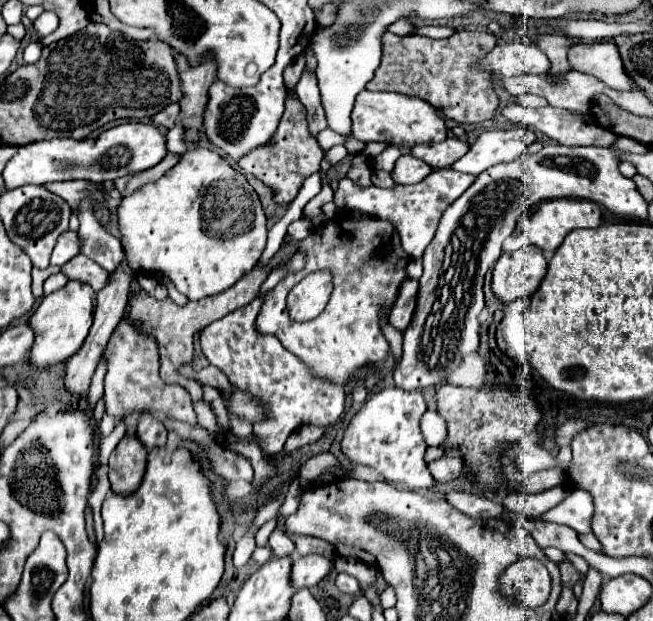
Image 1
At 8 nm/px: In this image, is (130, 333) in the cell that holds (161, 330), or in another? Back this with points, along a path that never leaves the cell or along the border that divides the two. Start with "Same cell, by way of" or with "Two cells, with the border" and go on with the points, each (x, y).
Two cells, with the border (129, 314), (143, 330), (143, 333), (151, 334), (156, 339), (156, 346), (159, 348), (160, 355), (161, 377), (168, 384), (174, 384)

